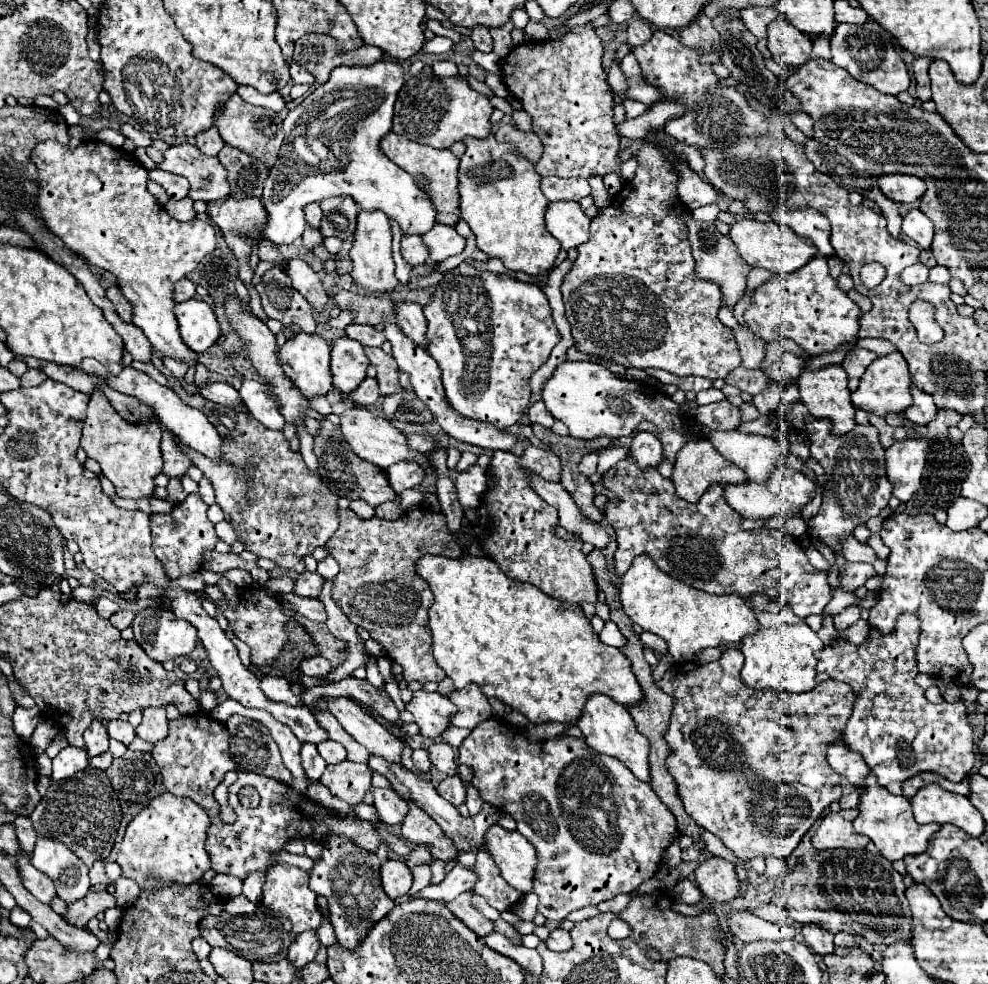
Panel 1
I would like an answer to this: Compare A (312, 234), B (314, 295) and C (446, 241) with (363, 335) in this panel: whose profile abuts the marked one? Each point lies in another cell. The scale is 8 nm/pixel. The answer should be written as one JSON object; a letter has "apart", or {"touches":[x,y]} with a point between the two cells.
{"A":"apart","B":"apart","C":"apart"}

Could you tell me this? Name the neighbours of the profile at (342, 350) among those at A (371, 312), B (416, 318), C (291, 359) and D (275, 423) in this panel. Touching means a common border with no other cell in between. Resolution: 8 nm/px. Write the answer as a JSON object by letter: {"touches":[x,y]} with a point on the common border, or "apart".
{"A":"apart","B":"apart","C":{"touches":[330,366]},"D":"apart"}

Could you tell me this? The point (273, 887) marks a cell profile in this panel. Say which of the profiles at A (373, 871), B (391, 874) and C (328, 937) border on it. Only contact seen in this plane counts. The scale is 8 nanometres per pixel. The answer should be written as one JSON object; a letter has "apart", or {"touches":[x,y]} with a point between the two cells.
{"A":{"touches":[309,886]},"B":"apart","C":{"touches":[320,922]}}

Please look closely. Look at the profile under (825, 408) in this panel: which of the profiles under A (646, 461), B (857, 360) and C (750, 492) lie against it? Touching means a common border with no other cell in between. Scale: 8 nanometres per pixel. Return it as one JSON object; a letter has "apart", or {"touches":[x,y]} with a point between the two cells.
{"A":"apart","B":{"touches":[847,375]},"C":"apart"}

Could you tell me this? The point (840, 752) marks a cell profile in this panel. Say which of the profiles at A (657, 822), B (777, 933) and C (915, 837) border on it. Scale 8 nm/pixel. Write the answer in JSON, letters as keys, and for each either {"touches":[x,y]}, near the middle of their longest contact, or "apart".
{"A":"apart","B":"apart","C":{"touches":[865,782]}}

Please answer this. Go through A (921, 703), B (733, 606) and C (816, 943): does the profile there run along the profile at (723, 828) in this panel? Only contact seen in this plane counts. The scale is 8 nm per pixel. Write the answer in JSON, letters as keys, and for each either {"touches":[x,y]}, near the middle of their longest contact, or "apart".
{"A":{"touches":[855,700]},"B":{"touches":[683,662]},"C":"apart"}

